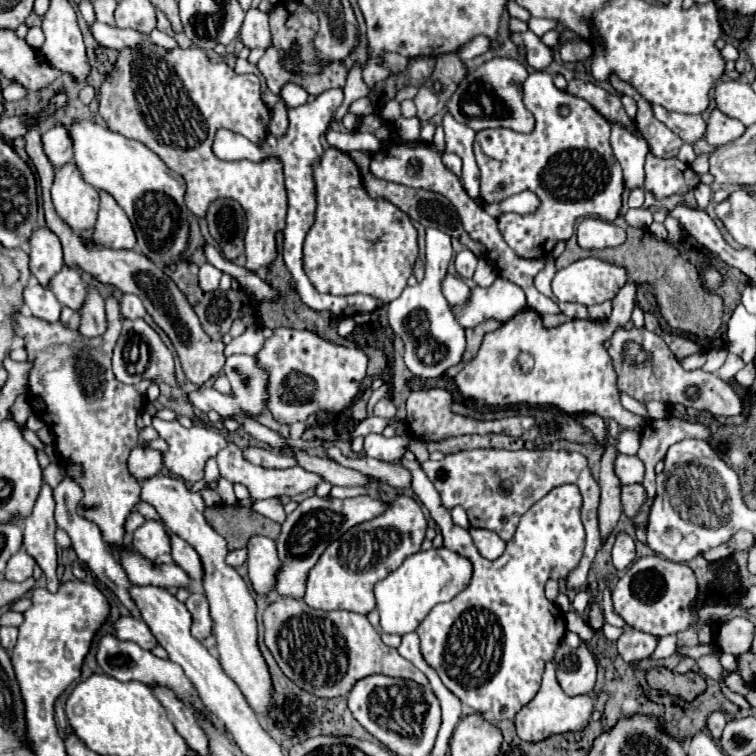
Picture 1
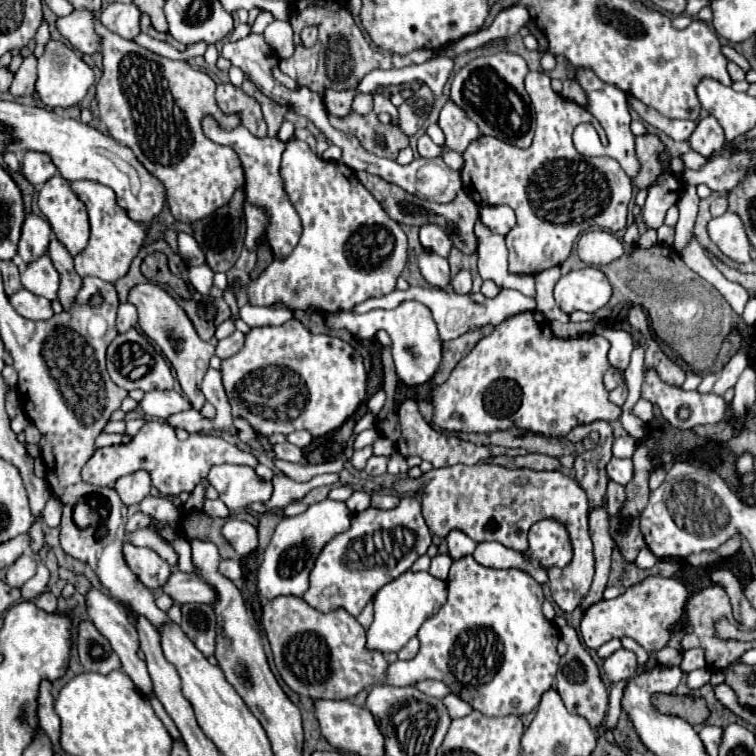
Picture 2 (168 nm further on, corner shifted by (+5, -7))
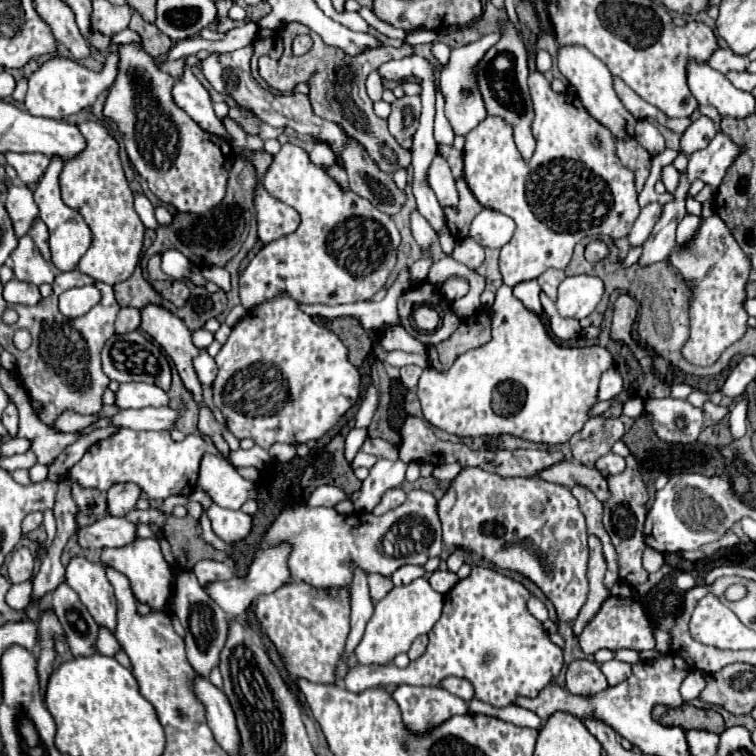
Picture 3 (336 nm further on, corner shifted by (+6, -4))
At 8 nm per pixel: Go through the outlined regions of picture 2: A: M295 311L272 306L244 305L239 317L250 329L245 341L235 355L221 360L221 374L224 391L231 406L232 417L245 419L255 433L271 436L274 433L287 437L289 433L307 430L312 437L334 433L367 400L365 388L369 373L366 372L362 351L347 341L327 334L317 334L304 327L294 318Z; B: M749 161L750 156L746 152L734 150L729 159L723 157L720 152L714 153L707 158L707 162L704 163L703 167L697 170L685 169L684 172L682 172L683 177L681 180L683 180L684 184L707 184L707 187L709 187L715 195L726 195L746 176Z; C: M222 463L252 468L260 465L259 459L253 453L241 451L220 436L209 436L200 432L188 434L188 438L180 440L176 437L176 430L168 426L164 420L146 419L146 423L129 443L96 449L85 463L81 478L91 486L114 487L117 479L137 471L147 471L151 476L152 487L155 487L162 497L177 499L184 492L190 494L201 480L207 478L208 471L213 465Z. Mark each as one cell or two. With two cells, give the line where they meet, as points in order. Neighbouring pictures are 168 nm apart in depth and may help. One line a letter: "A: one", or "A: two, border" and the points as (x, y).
A: two, border (293, 318), (288, 318), (278, 325), (252, 326), (250, 328)
B: one
C: one

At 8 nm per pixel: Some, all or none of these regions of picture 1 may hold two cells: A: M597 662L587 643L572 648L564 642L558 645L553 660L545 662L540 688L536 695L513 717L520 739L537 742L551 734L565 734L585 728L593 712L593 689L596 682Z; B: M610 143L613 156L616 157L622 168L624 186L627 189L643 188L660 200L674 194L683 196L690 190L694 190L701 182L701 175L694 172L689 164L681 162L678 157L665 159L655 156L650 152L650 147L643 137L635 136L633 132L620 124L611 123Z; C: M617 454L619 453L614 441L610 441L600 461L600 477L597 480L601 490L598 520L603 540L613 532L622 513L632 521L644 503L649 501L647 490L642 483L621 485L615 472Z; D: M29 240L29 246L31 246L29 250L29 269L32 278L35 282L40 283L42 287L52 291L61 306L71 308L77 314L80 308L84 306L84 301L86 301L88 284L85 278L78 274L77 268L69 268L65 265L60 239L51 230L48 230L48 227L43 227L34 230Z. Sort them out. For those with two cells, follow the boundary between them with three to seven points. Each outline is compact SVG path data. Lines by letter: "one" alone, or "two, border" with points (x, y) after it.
A: two, border (552, 661), (557, 683), (566, 693), (569, 695), (581, 693), (591, 695)
B: two, border (649, 150), (644, 157), (643, 187)
C: two, border (621, 485), (620, 500), (623, 512)
D: two, border (65, 265), (50, 281), (49, 288)

